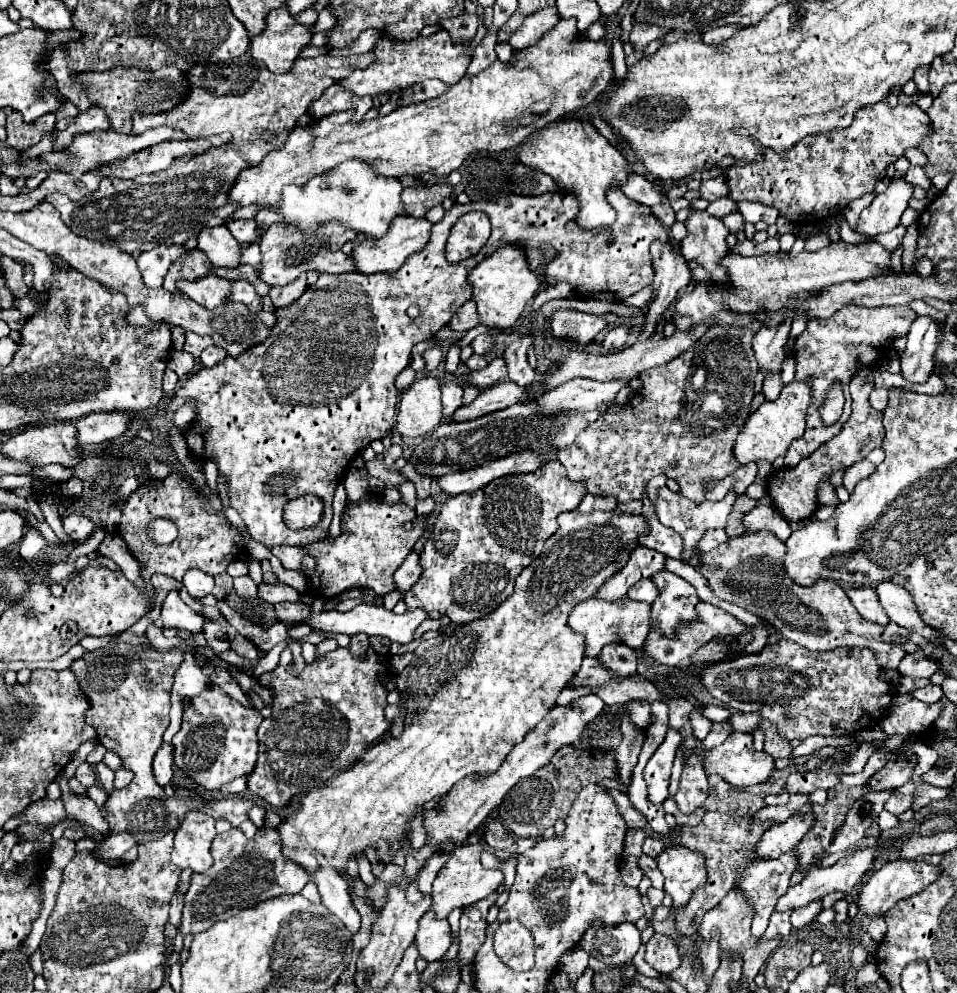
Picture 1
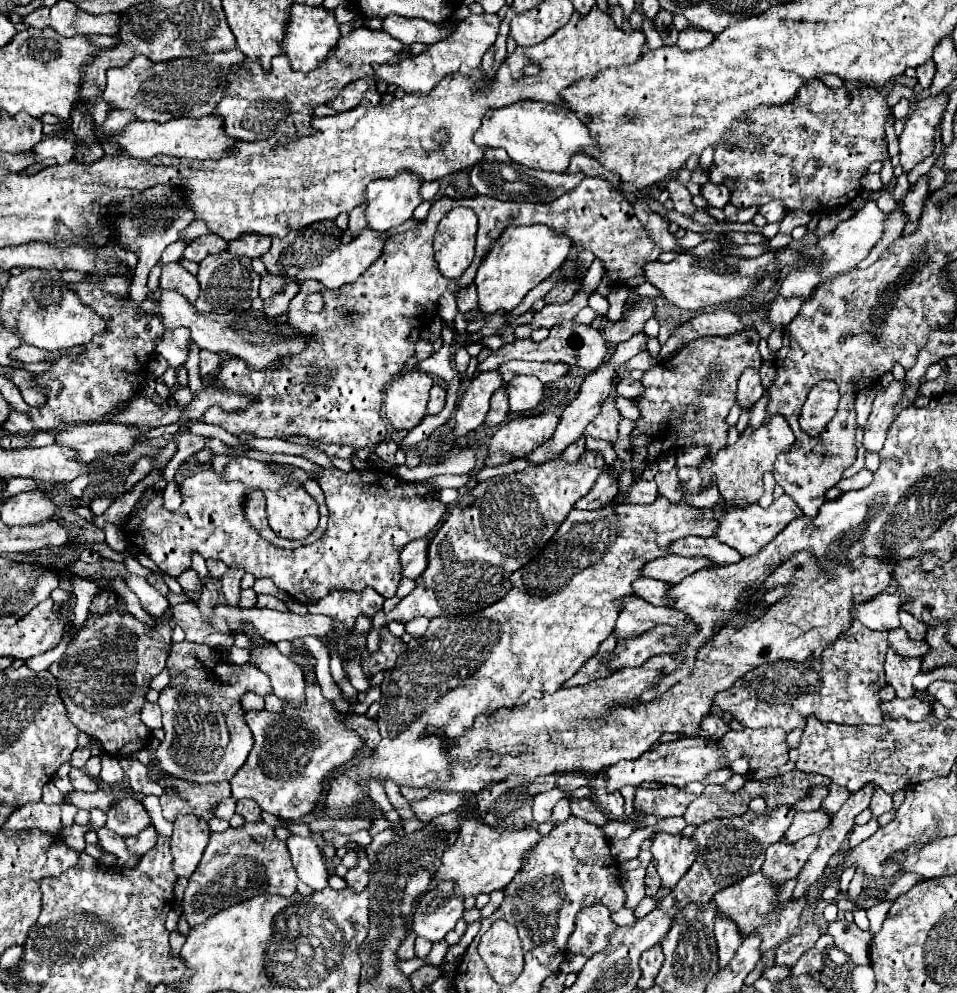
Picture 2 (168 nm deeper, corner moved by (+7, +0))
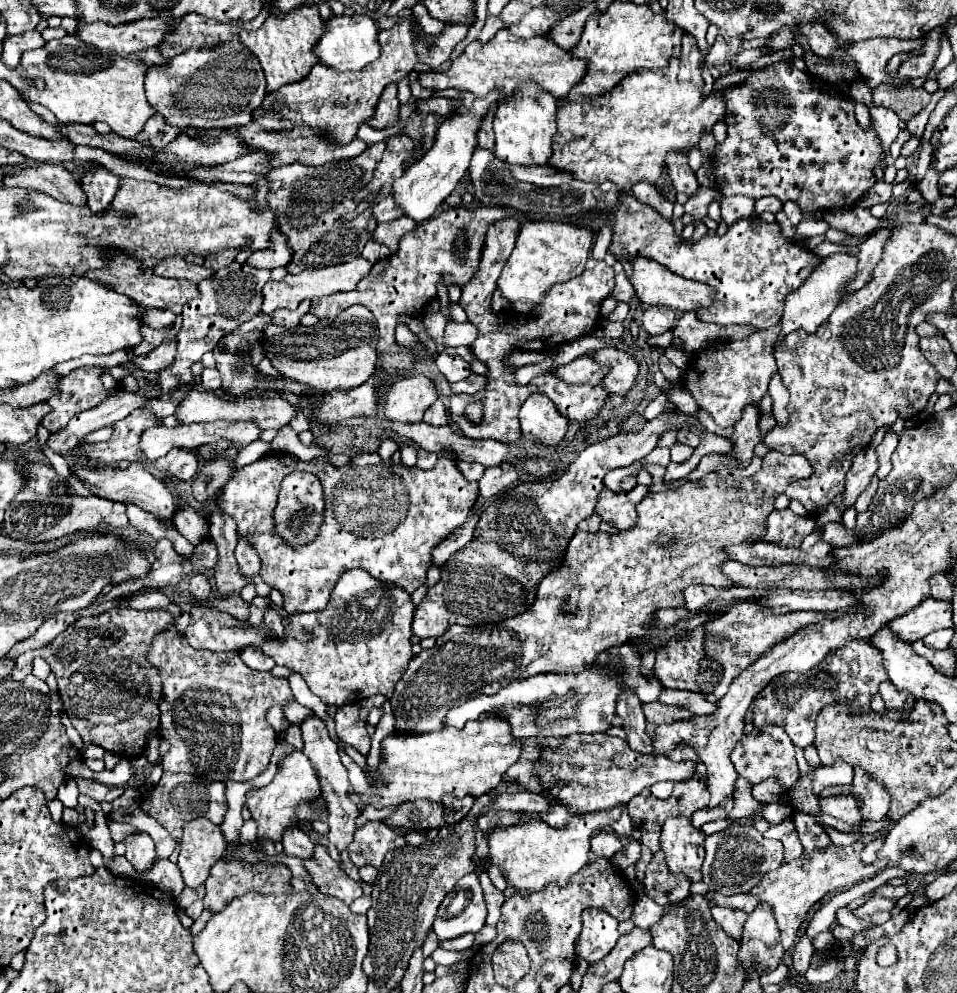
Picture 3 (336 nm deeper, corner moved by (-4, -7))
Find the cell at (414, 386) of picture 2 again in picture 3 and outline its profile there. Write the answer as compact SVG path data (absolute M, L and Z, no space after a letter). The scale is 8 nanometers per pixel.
M426 376L398 378L388 384L384 394L384 414L392 422L418 424L422 422L422 414L430 408L430 404L438 398L434 382Z

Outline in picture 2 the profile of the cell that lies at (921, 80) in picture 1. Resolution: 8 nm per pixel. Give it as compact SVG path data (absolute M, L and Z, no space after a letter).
M927 61L927 63L923 63L923 67L917 67L915 71L917 71L917 83L923 89L927 89L931 85L931 79L933 79L933 73L935 73L935 63Z

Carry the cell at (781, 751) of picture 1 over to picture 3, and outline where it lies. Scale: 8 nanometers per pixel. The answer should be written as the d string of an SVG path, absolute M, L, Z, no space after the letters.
M762 726L754 728L750 734L742 734L732 750L732 762L742 778L746 778L752 786L764 782L766 778L776 778L782 790L792 790L798 780L798 764L794 758L794 744L790 742L788 734L778 726Z

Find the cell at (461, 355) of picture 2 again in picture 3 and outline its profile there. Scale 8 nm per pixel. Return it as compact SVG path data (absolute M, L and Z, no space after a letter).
M446 352L438 354L436 356L436 366L438 370L444 374L444 378L448 382L458 382L458 380L464 380L468 374L470 374L470 364L464 362L460 356L450 356Z

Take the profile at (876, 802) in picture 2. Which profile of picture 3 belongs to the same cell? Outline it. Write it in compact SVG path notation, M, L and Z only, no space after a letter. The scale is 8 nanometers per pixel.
M854 766L854 782L852 792L858 794L862 802L862 818L864 820L882 820L890 806L890 796L878 778L870 776L860 766Z

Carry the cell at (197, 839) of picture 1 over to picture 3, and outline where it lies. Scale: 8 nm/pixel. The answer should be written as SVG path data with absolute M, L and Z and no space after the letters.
M194 818L186 822L180 840L178 868L188 888L198 888L206 882L210 868L224 856L226 838L220 826L208 818Z

